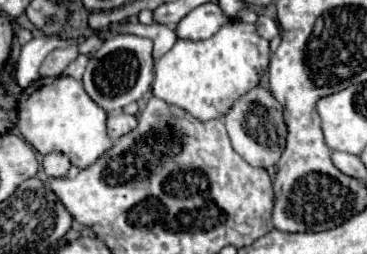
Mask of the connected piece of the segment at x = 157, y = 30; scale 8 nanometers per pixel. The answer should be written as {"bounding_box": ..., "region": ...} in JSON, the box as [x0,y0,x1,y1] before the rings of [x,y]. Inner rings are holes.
{"bounding_box":[112,21,178,61],"region":[[[126,21],[124,27],[116,27],[112,31],[150,37],[154,41],[154,61],[160,59],[176,43],[176,39],[178,39],[176,33],[174,33],[174,29],[170,29],[168,25],[158,25],[158,23],[154,23],[154,25],[140,25],[138,22],[134,25],[134,23]]]}

